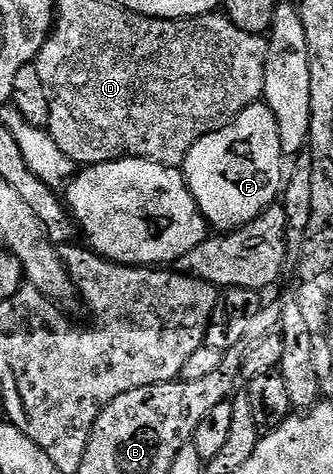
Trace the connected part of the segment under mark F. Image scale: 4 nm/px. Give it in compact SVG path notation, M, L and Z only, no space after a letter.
M258 102L247 106L217 131L199 138L187 154L183 171L197 208L214 229L232 230L278 203L283 188L283 153L275 114Z

